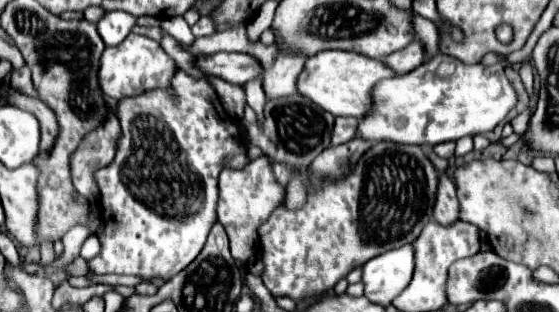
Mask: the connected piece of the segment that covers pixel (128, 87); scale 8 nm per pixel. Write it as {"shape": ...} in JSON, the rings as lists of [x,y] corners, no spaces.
{"shape":[[[130,33],[118,47],[106,47],[100,57],[100,89],[104,95],[120,101],[124,97],[138,95],[146,89],[156,87],[168,87],[172,75],[174,75],[176,63],[166,55],[162,47],[158,47],[156,41]]]}

